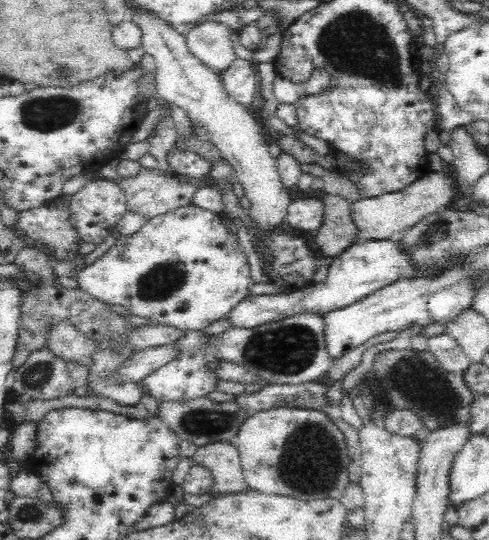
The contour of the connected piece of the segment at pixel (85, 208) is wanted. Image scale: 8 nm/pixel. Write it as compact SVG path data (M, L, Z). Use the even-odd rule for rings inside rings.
M110 179L91 180L71 196L60 195L51 201L51 205L53 207L65 207L69 211L67 217L69 217L69 223L79 237L79 242L89 242L94 246L101 244L115 230L117 223L128 211L124 190Z

